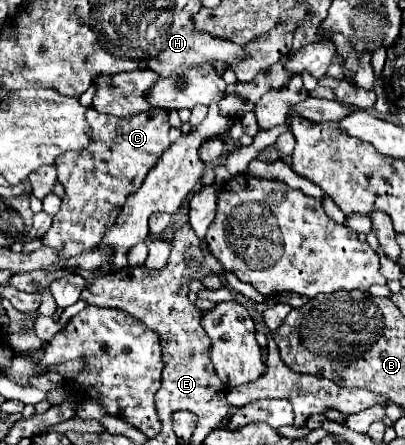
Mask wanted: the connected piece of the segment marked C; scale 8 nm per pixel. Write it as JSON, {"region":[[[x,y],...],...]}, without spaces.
{"region":[[[90,108],[88,124],[92,138],[90,146],[80,154],[68,152],[56,160],[58,180],[62,182],[66,196],[52,218],[52,228],[42,238],[42,246],[52,248],[60,258],[58,268],[48,268],[50,274],[64,268],[68,258],[98,246],[104,232],[116,222],[126,198],[142,186],[148,170],[156,166],[170,146],[168,112],[162,108],[132,118],[114,118]]]}

